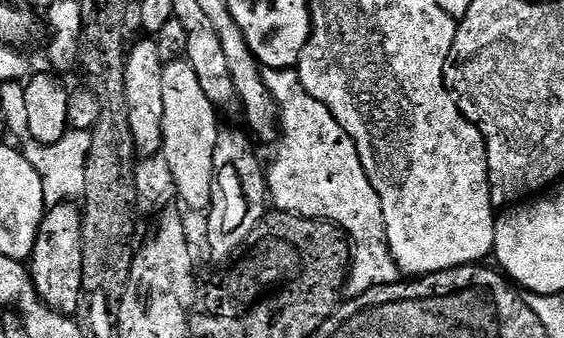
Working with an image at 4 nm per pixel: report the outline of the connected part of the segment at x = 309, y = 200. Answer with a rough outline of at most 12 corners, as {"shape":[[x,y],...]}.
{"shape":[[268,69],[278,112],[266,171],[277,211],[353,243],[357,292],[398,279],[356,142],[300,83]]}

